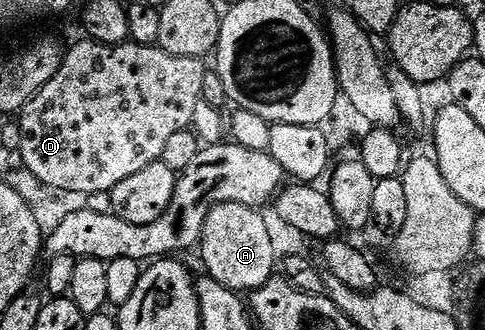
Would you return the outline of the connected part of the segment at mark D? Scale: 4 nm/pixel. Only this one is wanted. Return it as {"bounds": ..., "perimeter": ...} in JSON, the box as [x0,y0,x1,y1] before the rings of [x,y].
{"bounds":[18,37,205,196],"perimeter":[[[84,37],[81,43],[65,50],[58,73],[19,112],[22,141],[18,158],[24,162],[23,170],[34,173],[53,192],[107,196],[126,177],[161,162],[169,138],[192,127],[194,111],[202,100],[205,70],[204,59],[171,55],[158,45],[129,41],[108,47]]]}

